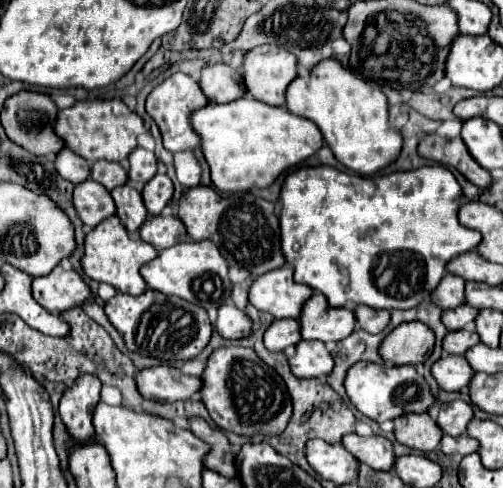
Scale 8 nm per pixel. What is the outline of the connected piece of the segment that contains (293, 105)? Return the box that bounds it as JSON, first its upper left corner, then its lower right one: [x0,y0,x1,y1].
[285,59,401,175]

